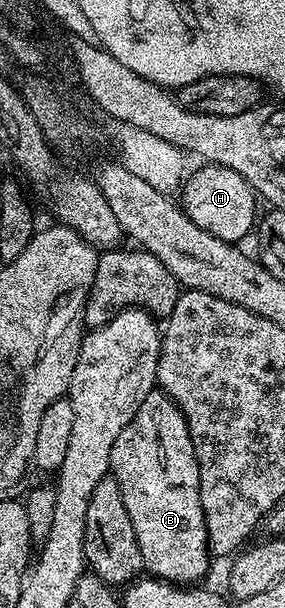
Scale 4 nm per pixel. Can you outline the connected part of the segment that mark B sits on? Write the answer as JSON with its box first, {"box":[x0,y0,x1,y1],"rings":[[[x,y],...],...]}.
{"box":[110,391,212,587],"rings":[[[161,391],[152,392],[142,400],[136,415],[120,431],[112,447],[110,473],[120,487],[124,507],[128,507],[128,519],[132,519],[132,531],[136,531],[145,572],[179,587],[201,582],[198,580],[209,571],[212,558],[206,544],[206,524],[200,503],[200,471],[186,420],[174,400]]]}

